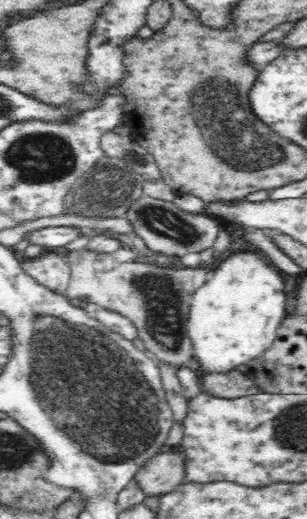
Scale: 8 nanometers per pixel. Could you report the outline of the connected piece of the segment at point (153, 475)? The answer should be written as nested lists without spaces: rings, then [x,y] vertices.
[[[178,447],[160,451],[146,460],[134,480],[146,497],[173,492],[186,481],[185,455]]]

